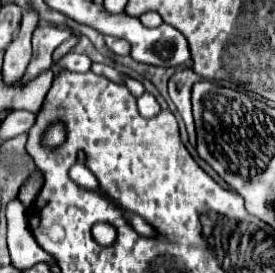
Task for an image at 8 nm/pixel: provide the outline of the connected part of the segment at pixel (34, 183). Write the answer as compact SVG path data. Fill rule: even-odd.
M28 178L21 186L18 199L25 208L30 208L30 204L32 204L34 198L38 196L40 188L42 188L42 180L40 180L40 178Z

